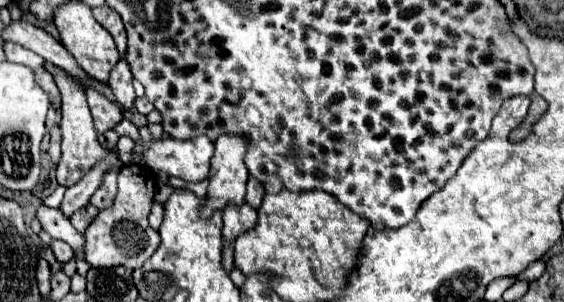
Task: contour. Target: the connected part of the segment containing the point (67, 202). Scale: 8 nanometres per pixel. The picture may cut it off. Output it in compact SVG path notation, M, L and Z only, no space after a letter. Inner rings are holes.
M111 153L109 159L105 159L105 161L101 161L99 165L95 165L77 185L69 187L69 189L65 191L65 197L63 197L63 203L61 203L61 213L63 213L65 217L71 217L77 209L85 207L85 205L89 203L93 191L101 185L101 177L103 177L105 169L109 169L109 167L115 165L115 163L121 163L121 161L119 161L119 155L117 155L117 153Z

